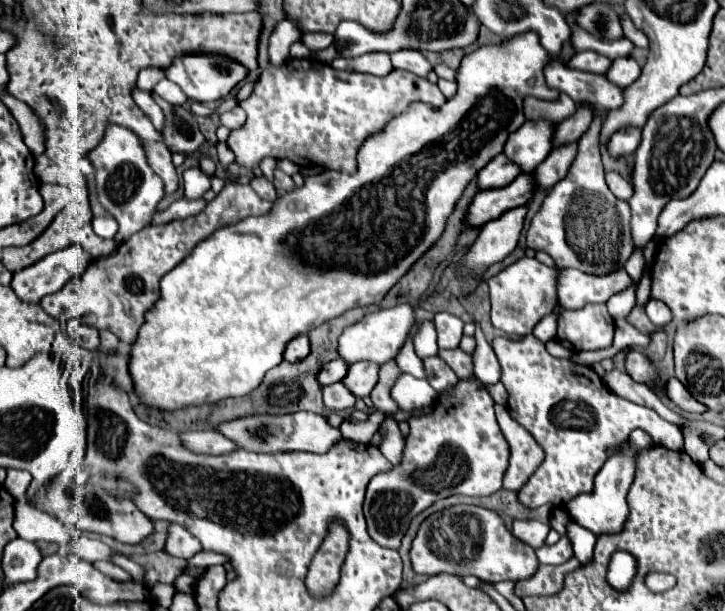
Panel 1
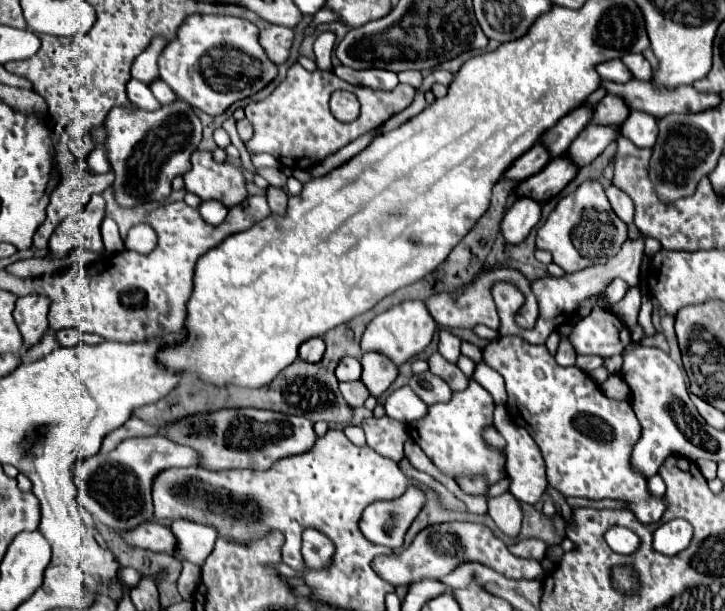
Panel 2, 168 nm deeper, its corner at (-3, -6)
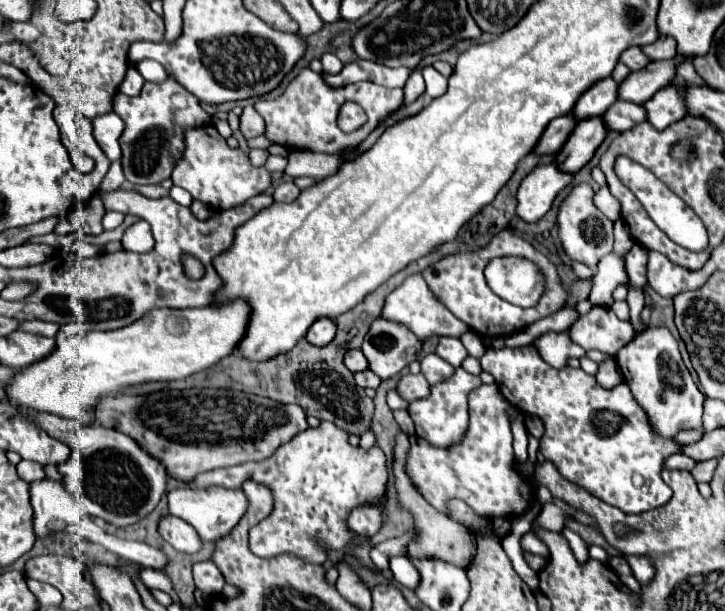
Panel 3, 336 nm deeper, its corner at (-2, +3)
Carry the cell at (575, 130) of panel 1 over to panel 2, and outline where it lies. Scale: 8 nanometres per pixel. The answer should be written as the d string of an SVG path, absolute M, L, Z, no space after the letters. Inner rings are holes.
M605 95L593 107L591 123L593 125L619 125L619 123L623 123L623 119L627 119L627 115L629 115L629 111L627 111L627 107L623 107L623 103L619 103L619 99Z

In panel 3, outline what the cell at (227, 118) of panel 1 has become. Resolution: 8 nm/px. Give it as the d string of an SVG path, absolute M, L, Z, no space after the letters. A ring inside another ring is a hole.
M246 106L240 116L240 132L244 134L244 138L248 140L248 138L262 136L264 130L266 130L266 126L264 126L262 116L252 106Z

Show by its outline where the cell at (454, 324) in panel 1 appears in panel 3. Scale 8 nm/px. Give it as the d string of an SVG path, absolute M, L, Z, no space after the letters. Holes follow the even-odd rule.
M440 338L438 346L436 346L436 354L454 368L458 368L464 362L464 358L468 356L464 344L458 338Z

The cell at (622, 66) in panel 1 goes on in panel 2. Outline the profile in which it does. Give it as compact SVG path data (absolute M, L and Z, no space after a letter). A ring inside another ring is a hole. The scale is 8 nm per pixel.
M631 53L631 55L625 55L621 61L627 65L627 69L631 71L633 79L639 79L639 81L649 81L651 79L653 69L651 69L649 61L643 55Z

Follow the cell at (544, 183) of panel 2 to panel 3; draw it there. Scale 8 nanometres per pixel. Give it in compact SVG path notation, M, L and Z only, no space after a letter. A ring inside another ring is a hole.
M592 116L586 120L580 120L570 138L566 140L566 146L562 146L560 154L556 156L558 168L562 172L574 174L582 166L590 162L596 148L604 142L608 134L608 126L602 116Z

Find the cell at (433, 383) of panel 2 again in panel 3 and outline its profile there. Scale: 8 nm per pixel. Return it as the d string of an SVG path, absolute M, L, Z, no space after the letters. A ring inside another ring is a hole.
M406 374L398 380L396 384L396 392L406 400L406 402L414 402L418 398L426 398L426 394L430 392L430 386L426 382L426 378L422 378L422 374Z

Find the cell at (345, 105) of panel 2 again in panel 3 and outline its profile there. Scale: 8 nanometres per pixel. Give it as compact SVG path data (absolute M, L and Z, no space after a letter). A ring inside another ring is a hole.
M344 104L338 114L338 128L342 132L354 132L366 122L366 114L356 104Z

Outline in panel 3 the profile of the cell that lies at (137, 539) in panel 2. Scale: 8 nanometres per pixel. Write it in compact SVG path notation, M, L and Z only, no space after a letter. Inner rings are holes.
M176 516L162 518L162 522L160 522L160 534L178 552L194 554L194 552L200 552L202 546L204 546L202 540L200 540L200 536L198 536L198 532L188 522L184 522L184 520L176 518Z

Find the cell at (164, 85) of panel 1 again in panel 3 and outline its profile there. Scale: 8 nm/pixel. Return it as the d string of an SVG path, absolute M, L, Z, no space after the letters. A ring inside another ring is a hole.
M142 60L142 62L138 62L136 70L142 74L144 80L150 80L150 82L164 82L166 76L168 76L166 70L164 70L164 66L158 64L158 62L154 62L154 60Z

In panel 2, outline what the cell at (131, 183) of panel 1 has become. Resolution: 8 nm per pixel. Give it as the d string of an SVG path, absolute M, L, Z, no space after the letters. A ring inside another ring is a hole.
M175 101L175 105L165 105L153 113L115 107L109 111L103 127L105 155L115 173L115 201L121 207L165 201L171 195L173 177L191 169L189 157L201 143L201 121L191 105L183 101Z

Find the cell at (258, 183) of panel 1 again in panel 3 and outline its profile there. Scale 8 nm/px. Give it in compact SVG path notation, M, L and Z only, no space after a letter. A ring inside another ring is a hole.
M286 180L274 190L274 200L276 202L294 202L298 198L298 194L300 194L300 188L294 182Z

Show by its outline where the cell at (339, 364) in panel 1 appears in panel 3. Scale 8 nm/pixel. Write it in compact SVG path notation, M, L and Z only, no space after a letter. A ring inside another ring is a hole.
M360 348L348 350L348 352L346 352L346 358L344 358L344 364L346 364L346 368L352 370L352 372L362 372L362 370L368 368L368 360L366 360L366 356L362 354Z

